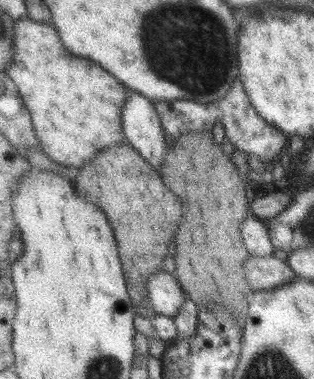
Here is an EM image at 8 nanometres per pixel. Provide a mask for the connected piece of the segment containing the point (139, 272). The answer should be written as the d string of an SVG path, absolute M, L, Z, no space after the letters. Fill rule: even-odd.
M127 142L119 146L108 146L95 153L73 177L74 191L79 198L84 198L99 206L99 210L109 220L109 226L115 234L115 242L119 250L119 258L124 274L131 305L138 307L149 305L145 283L147 279L161 270L161 262L167 254L169 242L176 234L177 218L182 212L180 199L163 184L159 171L147 164L137 151ZM179 202L179 206L175 206Z

